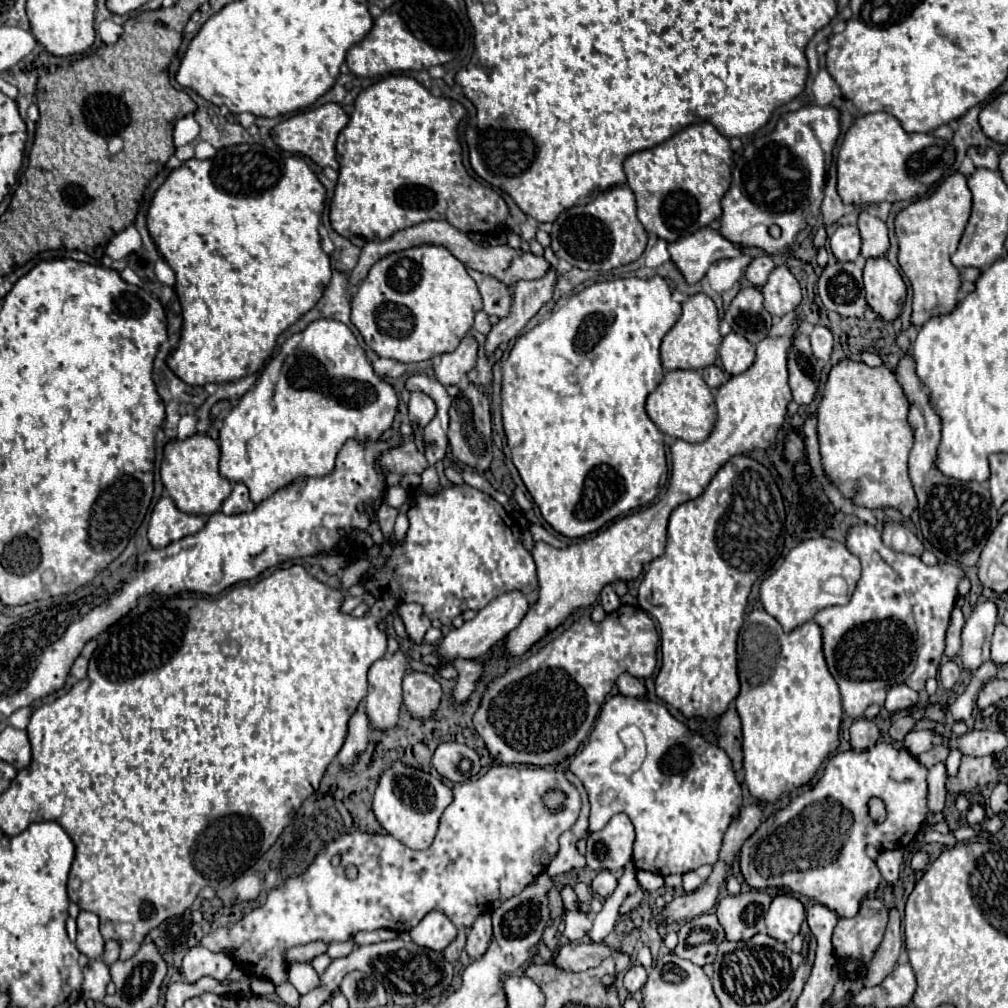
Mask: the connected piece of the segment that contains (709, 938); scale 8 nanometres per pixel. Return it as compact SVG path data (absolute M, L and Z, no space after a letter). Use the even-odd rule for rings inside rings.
M703 913L679 929L679 943L673 953L703 967L713 963L721 941L725 941L725 929L721 929L715 913Z

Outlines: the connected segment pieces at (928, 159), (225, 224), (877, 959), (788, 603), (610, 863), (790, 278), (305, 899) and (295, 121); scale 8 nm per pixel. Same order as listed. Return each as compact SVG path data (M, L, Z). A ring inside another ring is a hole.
M869 113L857 117L843 139L837 157L837 191L845 203L855 205L915 199L939 183L953 163L955 149L949 141L931 133L907 133L889 113Z
M263 145L223 147L213 159L189 159L171 171L151 201L147 229L177 275L183 331L167 365L179 379L189 385L207 385L257 373L273 355L277 337L313 309L331 281L329 255L321 249L319 237L325 199L327 191L305 159L281 155Z
M891 909L885 937L883 937L881 945L877 947L877 953L873 953L873 959L869 961L869 965L863 971L863 985L865 987L881 985L881 981L895 969L897 957L901 951L901 943L903 943L899 925L901 925L899 913L897 913L897 909Z
M827 537L809 539L809 541L803 541L797 547L793 547L787 553L783 565L761 583L759 601L761 601L763 609L781 623L783 631L791 633L795 627L803 625L805 621L811 621L819 609L829 607L829 605L843 605L847 601L847 599L829 601L829 593L825 593L821 589L829 577L843 577L849 585L847 595L851 595L859 581L859 575L861 575L859 559L853 553L849 553L841 541L833 541Z
M625 813L611 817L611 821L601 831L589 835L587 839L587 867L591 867L593 871L623 869L631 861L633 841L635 829L629 817Z
M775 267L761 293L765 297L763 305L773 317L783 317L801 303L801 287L787 267Z
M495 765L485 775L473 781L455 783L453 801L443 811L435 841L427 849L409 849L387 833L343 833L329 841L301 875L291 877L277 889L273 889L263 905L245 913L231 927L217 927L215 931L207 933L199 941L199 945L207 947L213 953L227 951L247 975L269 979L273 985L281 985L289 981L285 953L297 945L307 945L313 941L349 941L363 929L393 929L397 933L411 931L429 911L443 911L457 929L469 929L479 915L493 913L493 909L497 909L509 897L521 893L521 889L533 877L547 869L547 865L559 851L559 835L575 825L579 813L579 791L565 779L561 771L547 771L543 767L527 765ZM545 787L559 787L563 793L567 793L565 809L561 813L545 811L545 805L541 801ZM335 853L341 853L341 867L331 865L331 857ZM347 865L357 867L355 879L345 877Z
M325 103L321 107L315 107L315 109L309 109L309 111L301 111L297 115L293 115L293 117L285 119L277 127L273 127L271 135L273 135L273 141L281 149L285 149L289 153L305 155L305 157L313 159L317 165L331 167L331 169L337 171L339 169L339 163L337 163L335 143L337 143L339 133L347 125L347 121L349 121L349 115L343 111L341 105L337 105L337 103Z

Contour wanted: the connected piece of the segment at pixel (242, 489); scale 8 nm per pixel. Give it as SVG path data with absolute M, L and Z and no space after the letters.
M237 483L233 485L233 493L225 499L221 511L225 515L237 515L237 513L247 513L247 511L253 511L255 509L255 503L249 499L249 491L245 485Z

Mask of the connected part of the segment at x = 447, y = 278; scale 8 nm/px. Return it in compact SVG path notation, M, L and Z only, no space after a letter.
M419 245L391 253L371 267L367 279L357 287L355 297L351 301L351 323L359 329L365 343L379 357L395 359L401 363L417 363L457 349L459 341L473 327L475 313L481 309L481 295L477 291L475 281L469 277L465 265L445 247Z

